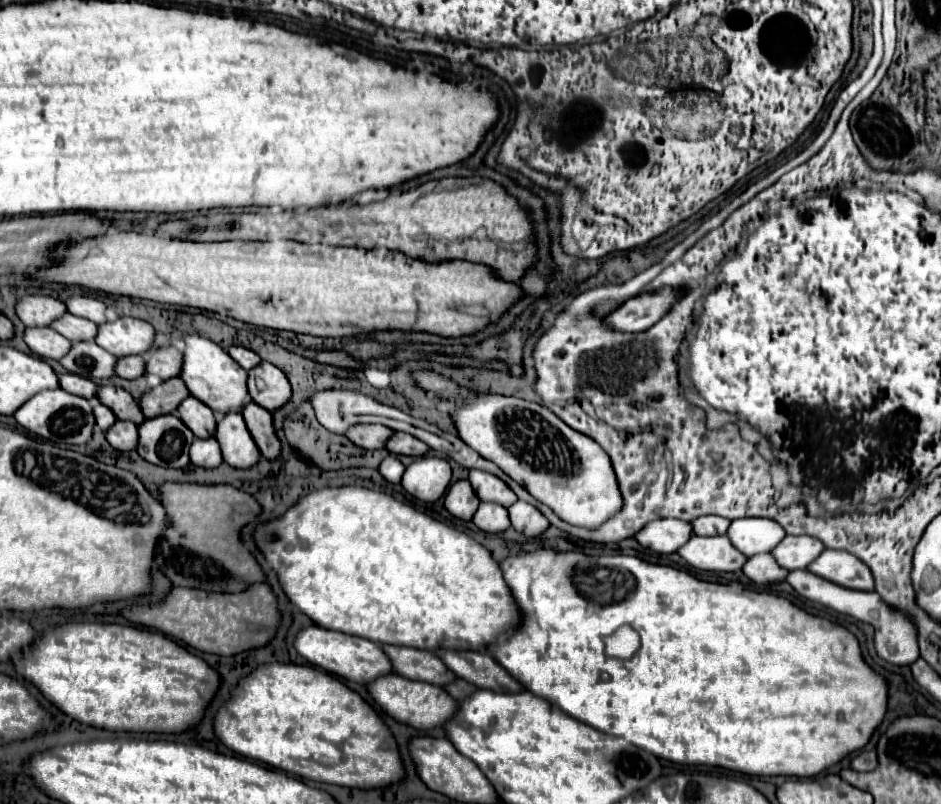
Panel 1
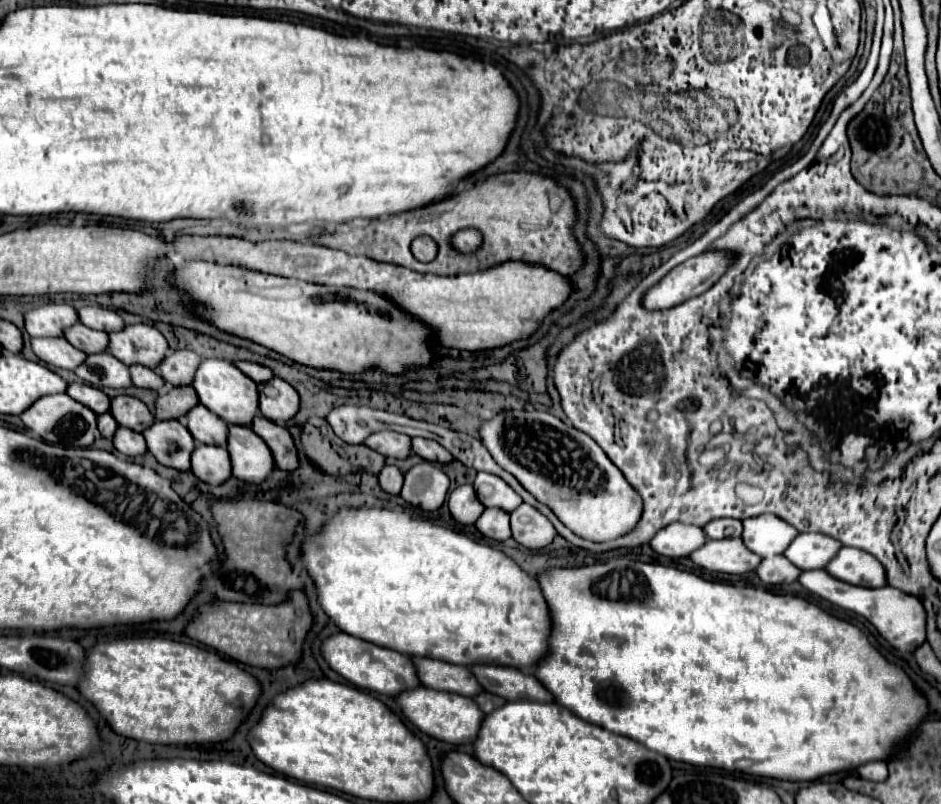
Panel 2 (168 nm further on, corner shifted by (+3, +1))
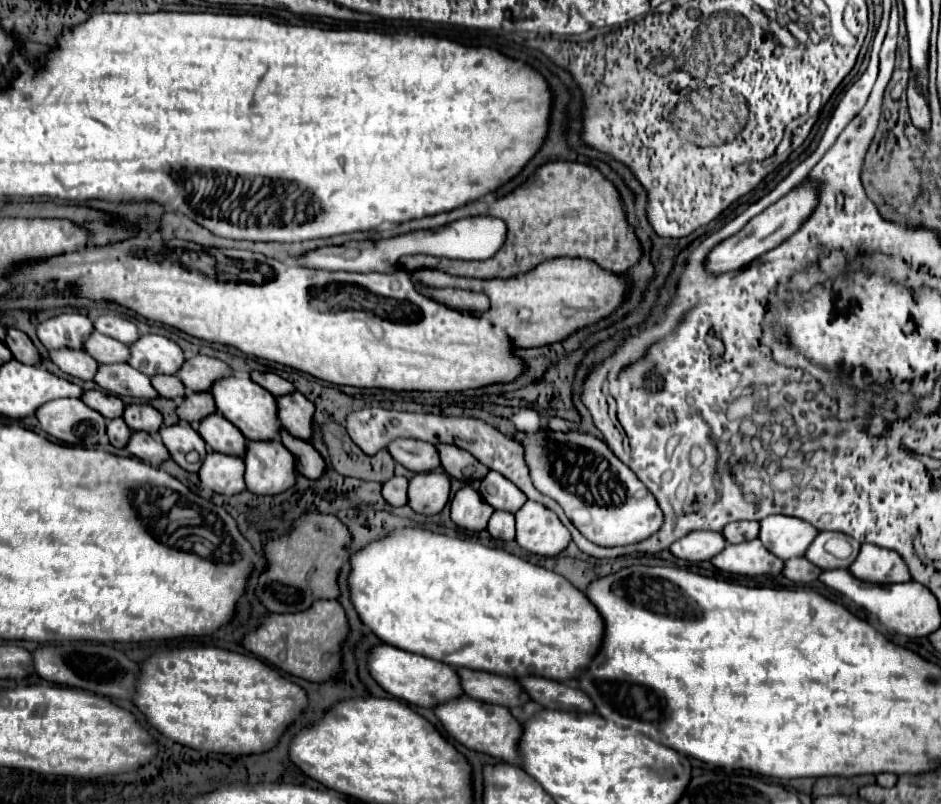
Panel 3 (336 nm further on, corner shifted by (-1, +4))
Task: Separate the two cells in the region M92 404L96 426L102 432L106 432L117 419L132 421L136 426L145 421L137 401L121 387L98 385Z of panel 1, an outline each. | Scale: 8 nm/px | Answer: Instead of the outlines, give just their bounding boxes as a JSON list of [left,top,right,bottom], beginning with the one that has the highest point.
[[95,385,145,426],[92,401,117,432]]

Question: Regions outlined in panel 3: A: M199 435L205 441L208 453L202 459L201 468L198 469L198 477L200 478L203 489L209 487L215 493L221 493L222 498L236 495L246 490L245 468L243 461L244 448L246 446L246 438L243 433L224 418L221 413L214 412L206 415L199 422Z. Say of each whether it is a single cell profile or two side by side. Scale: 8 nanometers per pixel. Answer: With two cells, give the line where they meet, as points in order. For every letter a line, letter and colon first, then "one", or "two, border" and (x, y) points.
A: two, border (209, 449), (216, 452), (234, 454), (242, 458)

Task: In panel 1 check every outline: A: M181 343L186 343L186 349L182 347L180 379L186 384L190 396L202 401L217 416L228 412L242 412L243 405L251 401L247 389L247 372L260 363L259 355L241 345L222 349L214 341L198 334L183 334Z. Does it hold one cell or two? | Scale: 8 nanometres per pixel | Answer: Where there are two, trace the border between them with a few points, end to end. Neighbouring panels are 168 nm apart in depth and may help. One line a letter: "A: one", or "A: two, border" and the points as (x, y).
A: two, border (227, 350), (229, 355), (247, 371)

